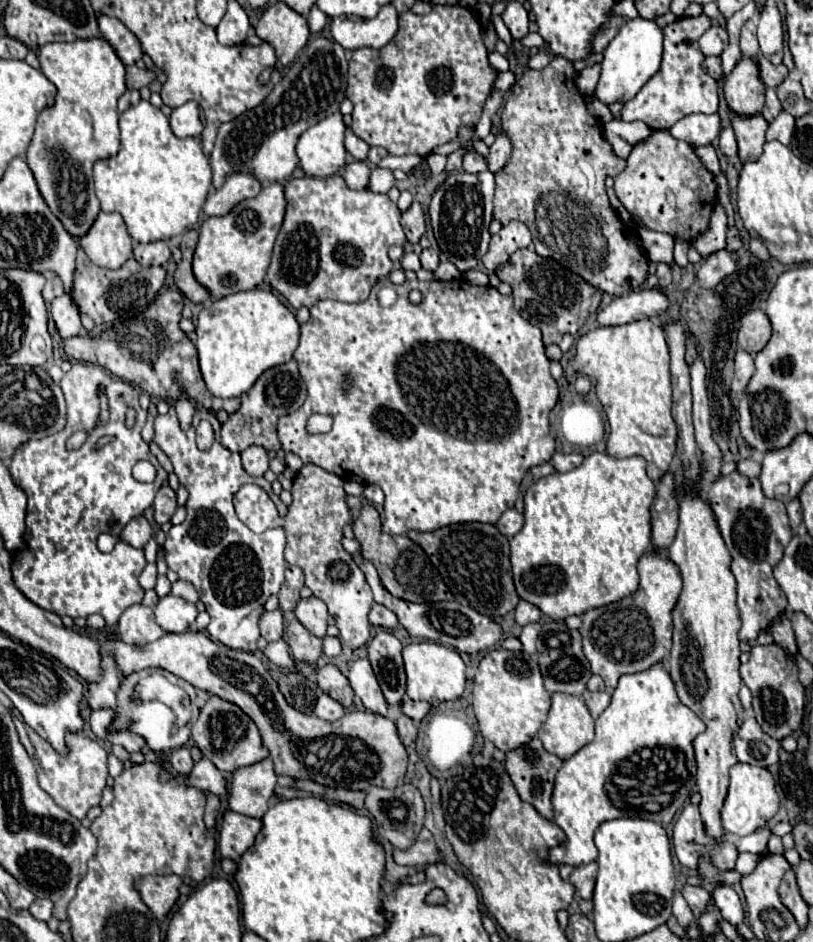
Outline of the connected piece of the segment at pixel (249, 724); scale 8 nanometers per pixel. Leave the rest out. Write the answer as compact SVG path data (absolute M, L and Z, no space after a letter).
M211 697L199 713L199 719L191 727L191 739L201 749L203 757L207 757L219 771L233 773L239 767L259 763L269 757L269 749L263 745L257 725L233 703Z

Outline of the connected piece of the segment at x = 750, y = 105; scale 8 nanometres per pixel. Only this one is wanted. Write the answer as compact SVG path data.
M743 57L733 73L727 77L725 87L725 101L733 115L739 117L755 117L763 111L765 103L765 85L759 79L755 59Z

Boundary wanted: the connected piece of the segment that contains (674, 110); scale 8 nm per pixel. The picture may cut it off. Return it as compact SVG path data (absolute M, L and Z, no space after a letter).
M701 13L699 17L679 17L675 23L665 25L663 31L663 61L661 61L661 69L641 87L641 91L623 105L623 113L621 119L623 121L643 121L649 127L663 129L667 131L669 127L673 127L673 123L677 123L679 119L683 119L685 115L691 113L715 113L717 105L719 105L719 97L717 97L717 81L707 75L701 67L705 55L699 49L699 37L711 27L711 19Z

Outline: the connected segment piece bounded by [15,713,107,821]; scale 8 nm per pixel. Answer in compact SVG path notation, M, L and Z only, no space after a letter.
M17 713L15 719L19 737L25 745L25 749L29 751L29 757L35 763L37 769L37 777L41 783L41 789L47 791L53 801L63 807L67 813L71 813L75 819L85 819L87 811L95 805L99 805L101 799L101 791L105 787L105 779L107 779L107 751L97 743L91 741L89 737L85 737L83 733L71 733L67 735L67 743L69 743L69 757L59 755L45 739L41 739L33 729L29 729L29 725L21 719L21 715Z

